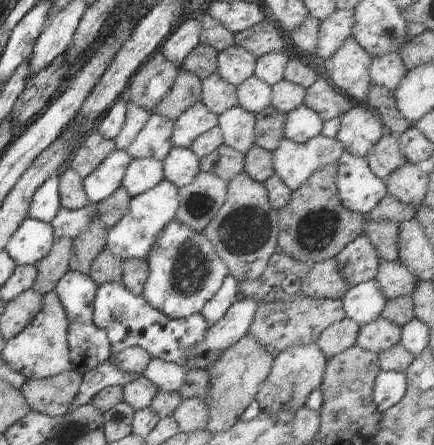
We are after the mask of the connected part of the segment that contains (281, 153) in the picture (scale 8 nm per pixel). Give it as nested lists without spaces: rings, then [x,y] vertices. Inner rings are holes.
[[[319,134],[301,144],[284,138],[273,152],[273,170],[294,191],[319,168],[335,165],[343,151],[337,137]]]

